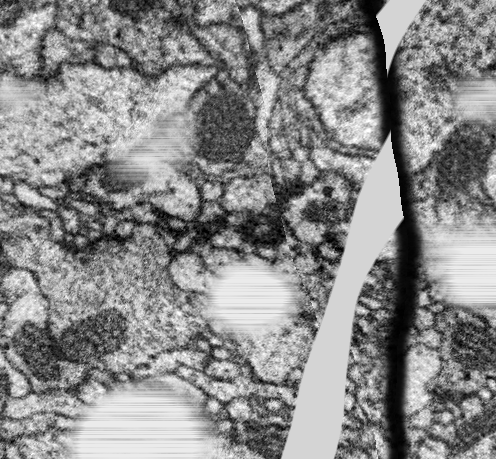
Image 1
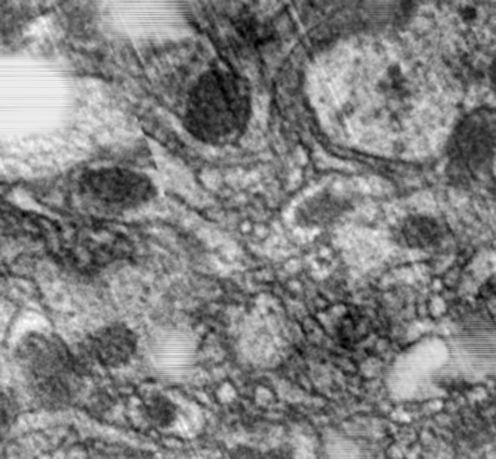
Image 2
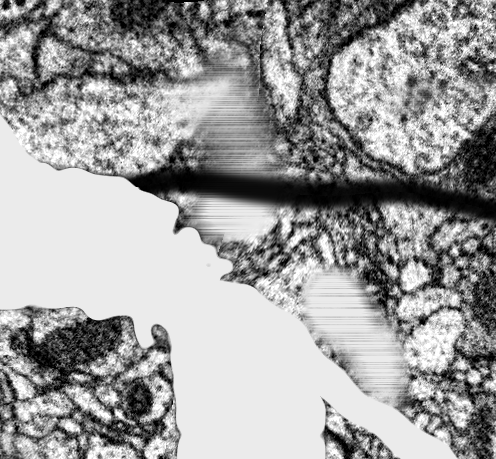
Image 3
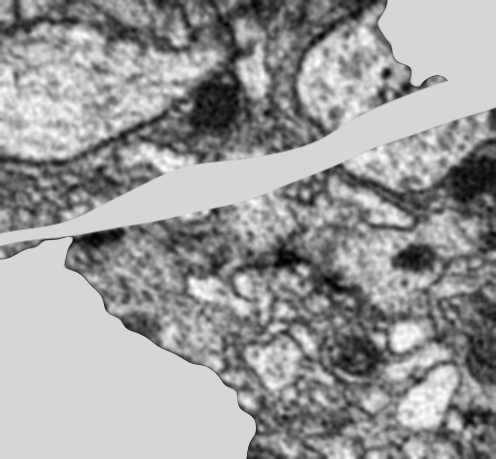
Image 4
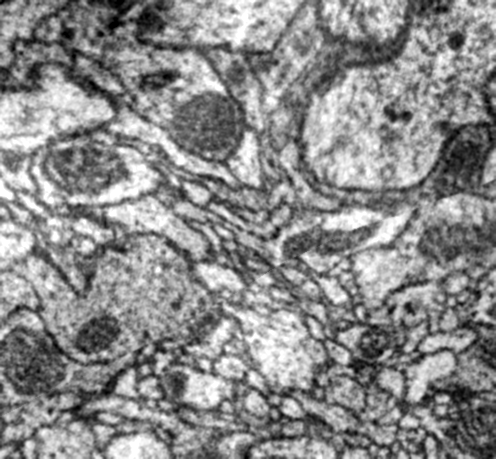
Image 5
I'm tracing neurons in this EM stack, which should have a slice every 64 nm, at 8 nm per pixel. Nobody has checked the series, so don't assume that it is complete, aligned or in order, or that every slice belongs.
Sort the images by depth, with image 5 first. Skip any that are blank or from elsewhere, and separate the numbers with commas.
5, 2, 1, 3, 4

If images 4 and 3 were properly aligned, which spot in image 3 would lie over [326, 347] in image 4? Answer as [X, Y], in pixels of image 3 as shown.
[345, 264]

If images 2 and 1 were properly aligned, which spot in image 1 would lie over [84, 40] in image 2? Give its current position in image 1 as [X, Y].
[84, 32]

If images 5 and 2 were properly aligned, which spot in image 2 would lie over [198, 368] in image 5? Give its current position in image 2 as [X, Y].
[187, 399]

